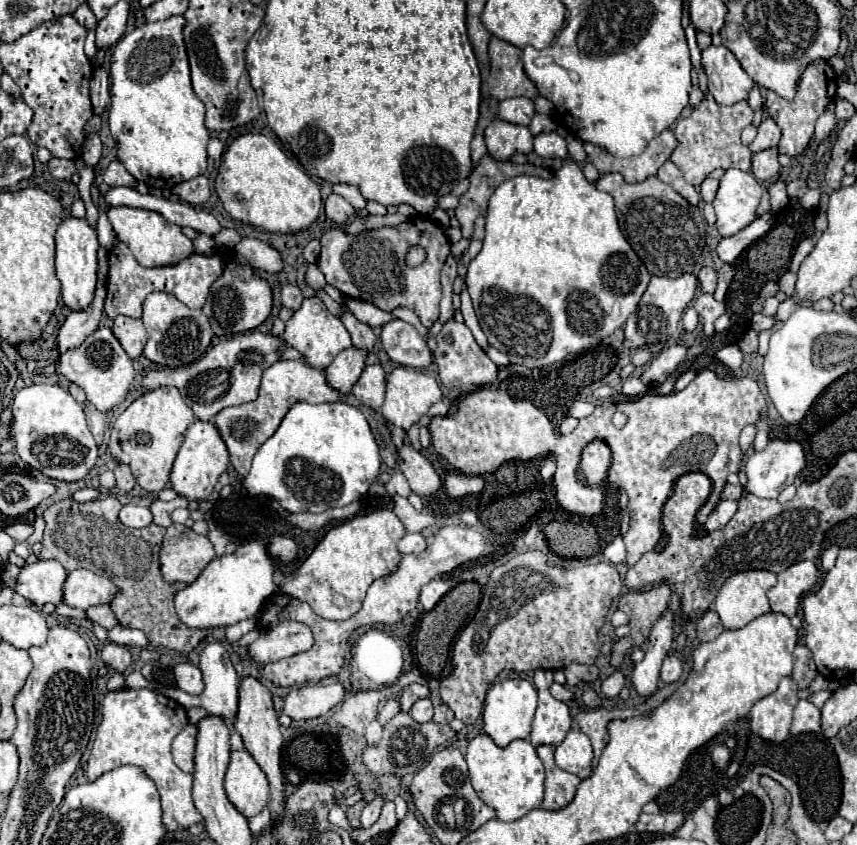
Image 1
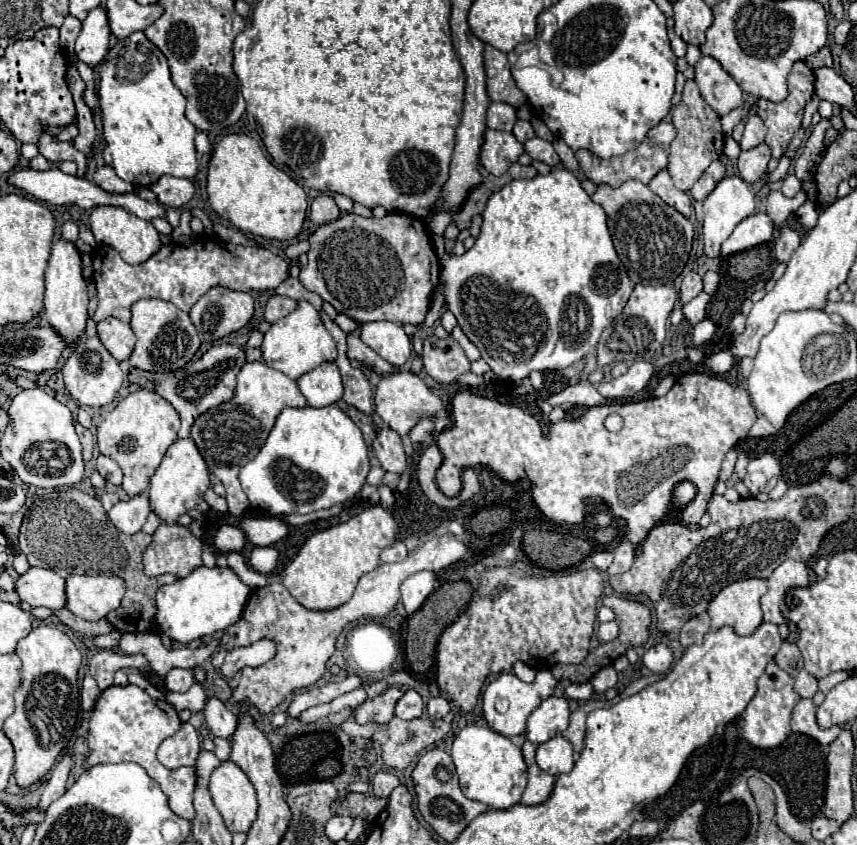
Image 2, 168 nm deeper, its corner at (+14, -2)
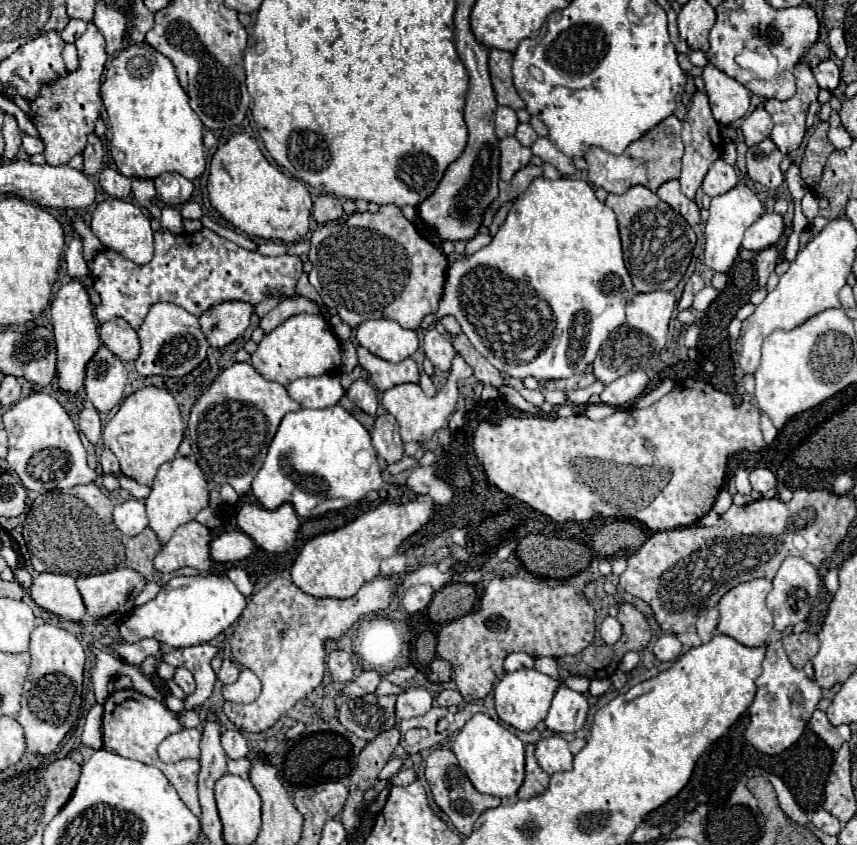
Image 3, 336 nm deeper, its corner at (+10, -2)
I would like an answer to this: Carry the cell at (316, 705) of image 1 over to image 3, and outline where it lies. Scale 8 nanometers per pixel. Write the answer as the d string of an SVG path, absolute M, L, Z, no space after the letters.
M363 671L357 679L349 681L343 685L341 693L355 699L355 697L363 697L367 693L375 693L375 687L379 685L381 681L381 675L377 671Z

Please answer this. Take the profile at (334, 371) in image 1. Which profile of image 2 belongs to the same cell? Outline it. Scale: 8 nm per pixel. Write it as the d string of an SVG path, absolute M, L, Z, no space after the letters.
M323 363L321 367L305 373L297 379L297 387L311 407L327 407L343 397L341 375L335 363Z

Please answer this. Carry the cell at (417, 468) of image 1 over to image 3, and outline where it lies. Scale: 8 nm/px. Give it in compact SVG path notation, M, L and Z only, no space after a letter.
M383 413L375 419L375 429L371 433L373 447L379 457L383 457L389 465L403 459L403 441L399 435L399 427L393 415Z

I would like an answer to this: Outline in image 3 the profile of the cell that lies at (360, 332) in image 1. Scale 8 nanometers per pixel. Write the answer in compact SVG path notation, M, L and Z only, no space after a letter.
M361 345L357 347L357 355L359 355L359 365L369 371L369 377L379 391L387 391L393 385L419 381L419 369L413 359L405 359L401 363L389 363L385 359L373 355L371 351L367 351Z

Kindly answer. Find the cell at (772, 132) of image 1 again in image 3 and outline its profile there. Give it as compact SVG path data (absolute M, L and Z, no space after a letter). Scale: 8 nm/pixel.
M757 107L757 109L743 121L743 125L741 125L745 143L747 143L749 147L761 143L763 139L767 139L767 137L771 135L771 129L773 129L771 115L769 115L763 107Z

